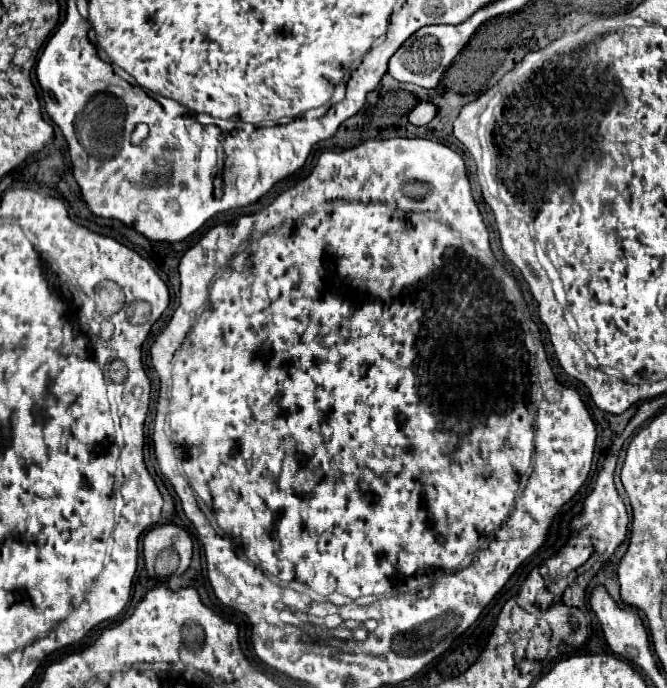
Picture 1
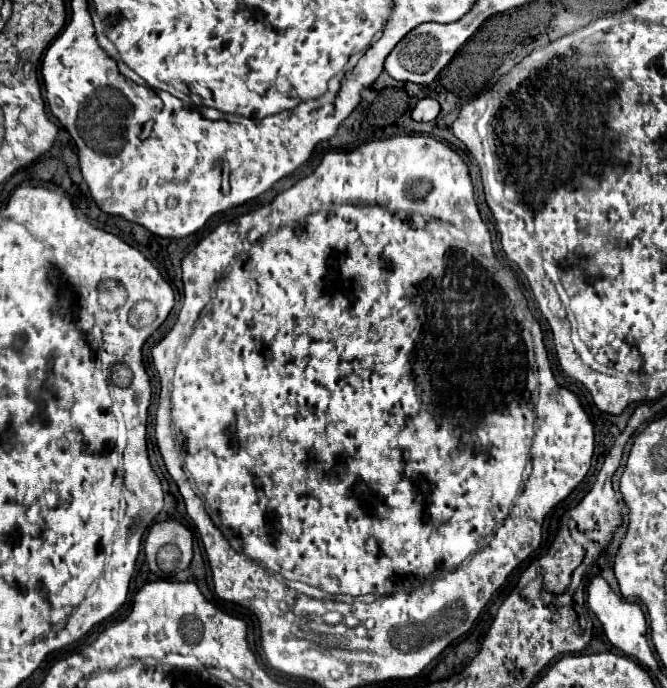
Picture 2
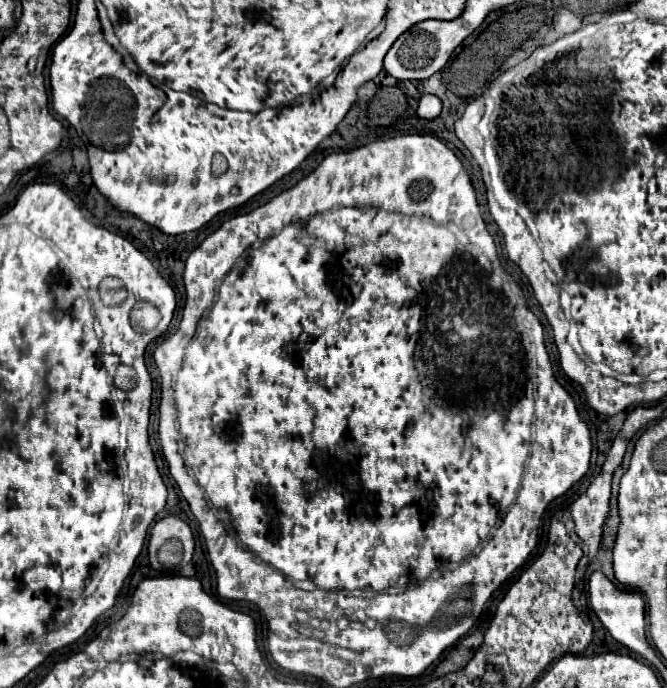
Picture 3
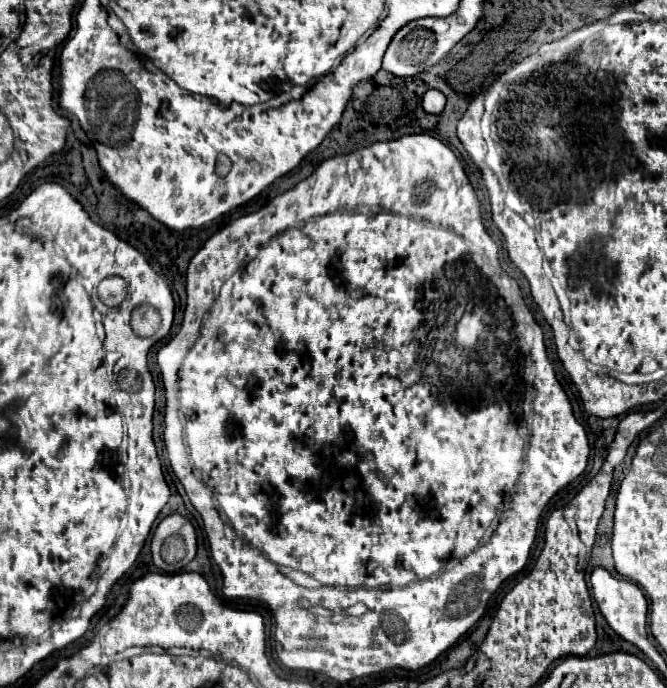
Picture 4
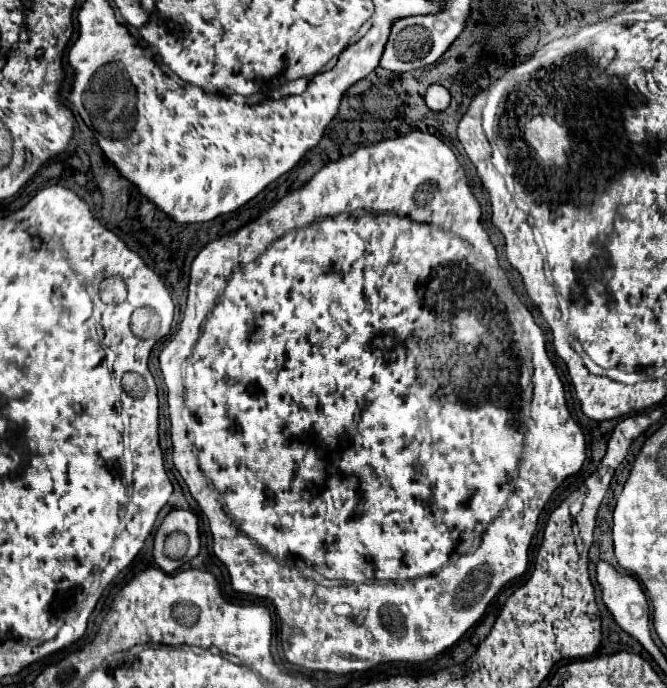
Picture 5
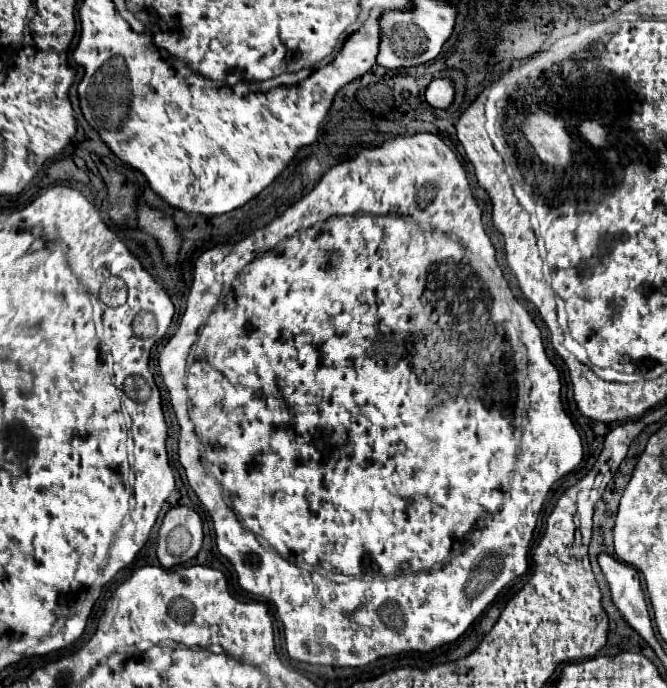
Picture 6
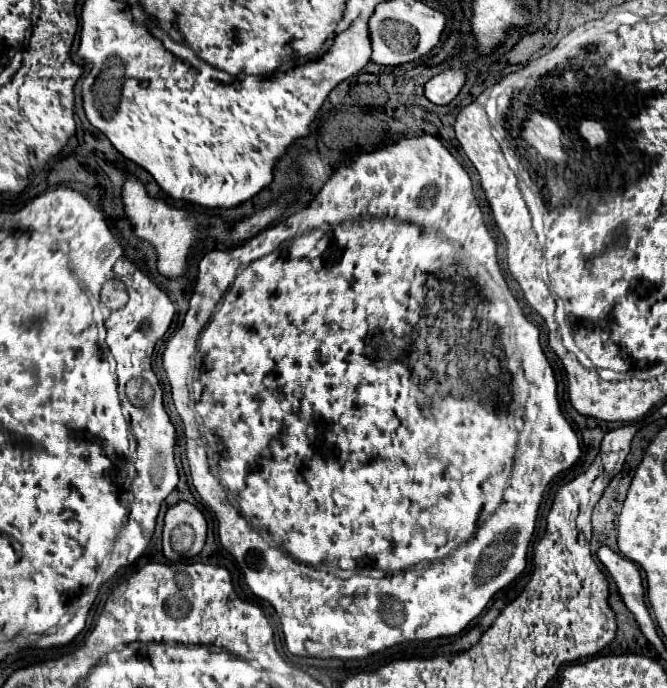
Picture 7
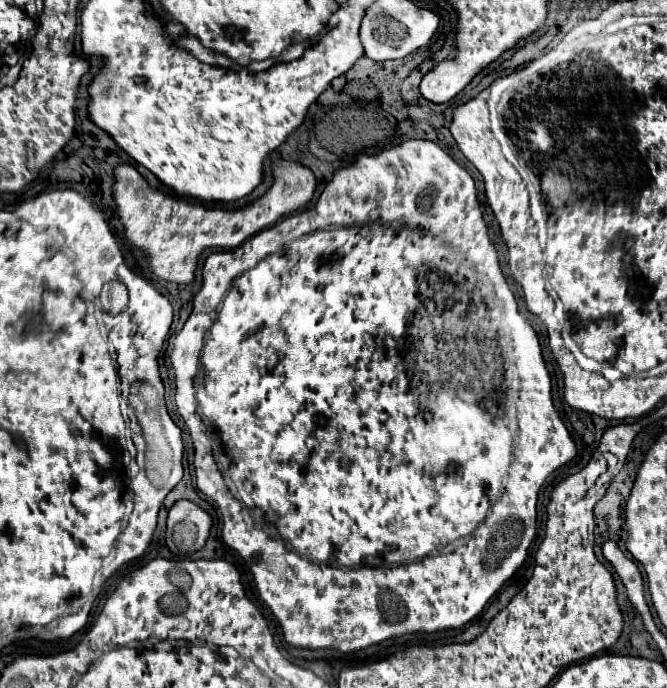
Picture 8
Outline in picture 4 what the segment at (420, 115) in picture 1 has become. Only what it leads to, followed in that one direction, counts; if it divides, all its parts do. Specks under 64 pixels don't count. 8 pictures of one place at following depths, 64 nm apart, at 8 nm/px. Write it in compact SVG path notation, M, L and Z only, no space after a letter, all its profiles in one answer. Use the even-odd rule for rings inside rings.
M428 90L422 98L422 106L428 114L440 114L446 106L446 96L440 92L440 90Z

